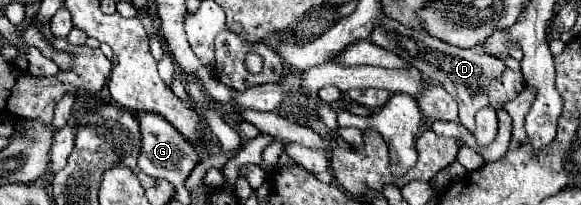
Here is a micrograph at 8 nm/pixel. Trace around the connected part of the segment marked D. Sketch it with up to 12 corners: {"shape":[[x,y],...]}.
{"shape":[[382,19],[372,43],[396,53],[474,113],[504,61]]}

